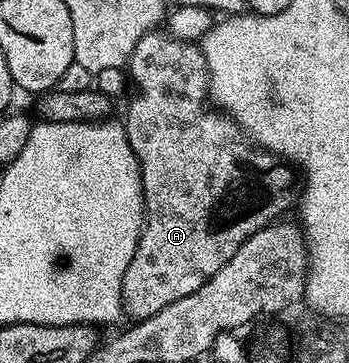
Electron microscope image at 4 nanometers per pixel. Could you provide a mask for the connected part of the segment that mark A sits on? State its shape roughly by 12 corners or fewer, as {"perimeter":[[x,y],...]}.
{"perimeter":[[197,43],[127,64],[145,224],[133,321],[295,203],[294,168],[211,106]]}

